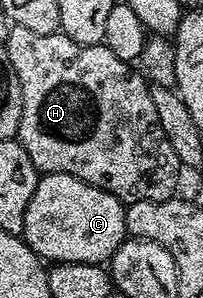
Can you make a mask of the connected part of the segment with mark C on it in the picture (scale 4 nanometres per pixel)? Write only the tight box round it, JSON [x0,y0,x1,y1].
[24,173,126,263]

